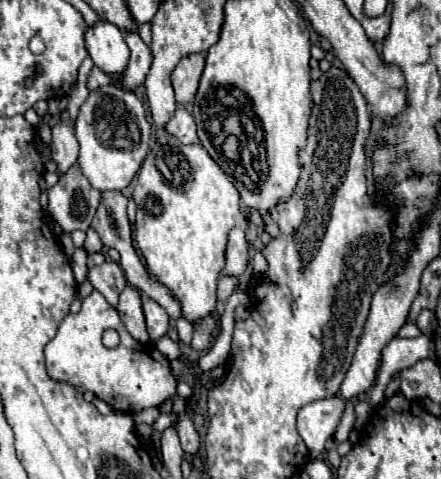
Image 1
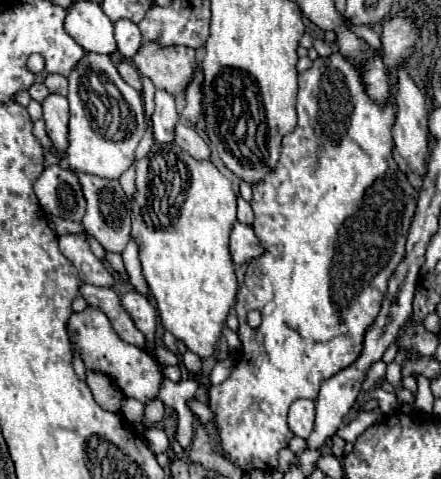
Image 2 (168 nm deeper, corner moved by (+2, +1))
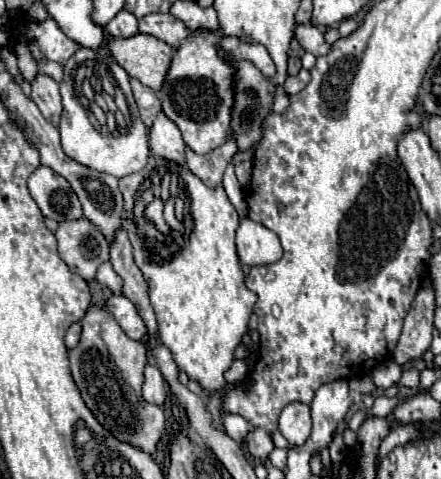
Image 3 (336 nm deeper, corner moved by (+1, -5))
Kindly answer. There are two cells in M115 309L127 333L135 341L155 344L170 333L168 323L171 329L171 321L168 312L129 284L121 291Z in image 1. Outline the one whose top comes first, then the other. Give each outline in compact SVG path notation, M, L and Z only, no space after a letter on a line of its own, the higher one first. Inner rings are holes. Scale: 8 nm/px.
M127 284L127 287L121 291L115 309L126 327L127 333L130 333L135 341L145 344L150 342L144 312L142 311L141 292Z
M141 294L141 298L142 311L144 312L150 343L155 344L159 339L162 339L162 337L170 333L170 331L168 331L168 323L171 329L171 321L168 312L166 312L162 306L158 305L156 301L144 294Z

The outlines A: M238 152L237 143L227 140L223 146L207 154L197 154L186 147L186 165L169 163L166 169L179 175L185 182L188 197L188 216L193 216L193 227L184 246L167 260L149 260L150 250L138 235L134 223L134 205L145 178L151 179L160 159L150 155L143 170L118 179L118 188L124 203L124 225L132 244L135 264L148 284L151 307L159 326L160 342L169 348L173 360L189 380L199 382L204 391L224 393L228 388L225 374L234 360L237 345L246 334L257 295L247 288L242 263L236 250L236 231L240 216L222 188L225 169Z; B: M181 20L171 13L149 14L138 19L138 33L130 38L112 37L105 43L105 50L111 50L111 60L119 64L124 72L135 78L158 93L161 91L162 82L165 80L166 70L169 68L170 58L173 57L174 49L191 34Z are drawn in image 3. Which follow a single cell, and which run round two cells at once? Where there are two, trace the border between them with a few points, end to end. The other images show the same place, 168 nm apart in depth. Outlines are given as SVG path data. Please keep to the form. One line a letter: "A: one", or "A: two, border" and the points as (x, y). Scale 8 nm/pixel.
A: two, border (187, 165), (207, 185), (211, 187), (221, 186)
B: two, border (138, 32), (154, 35), (174, 48)

